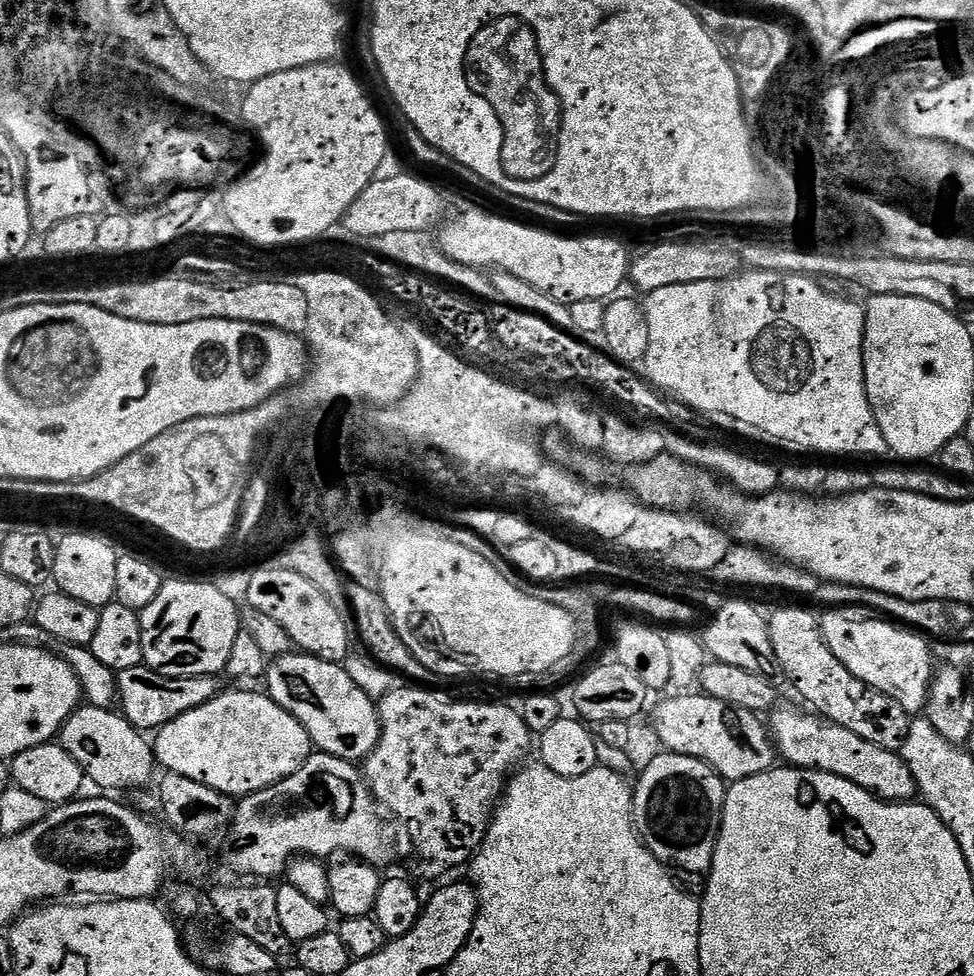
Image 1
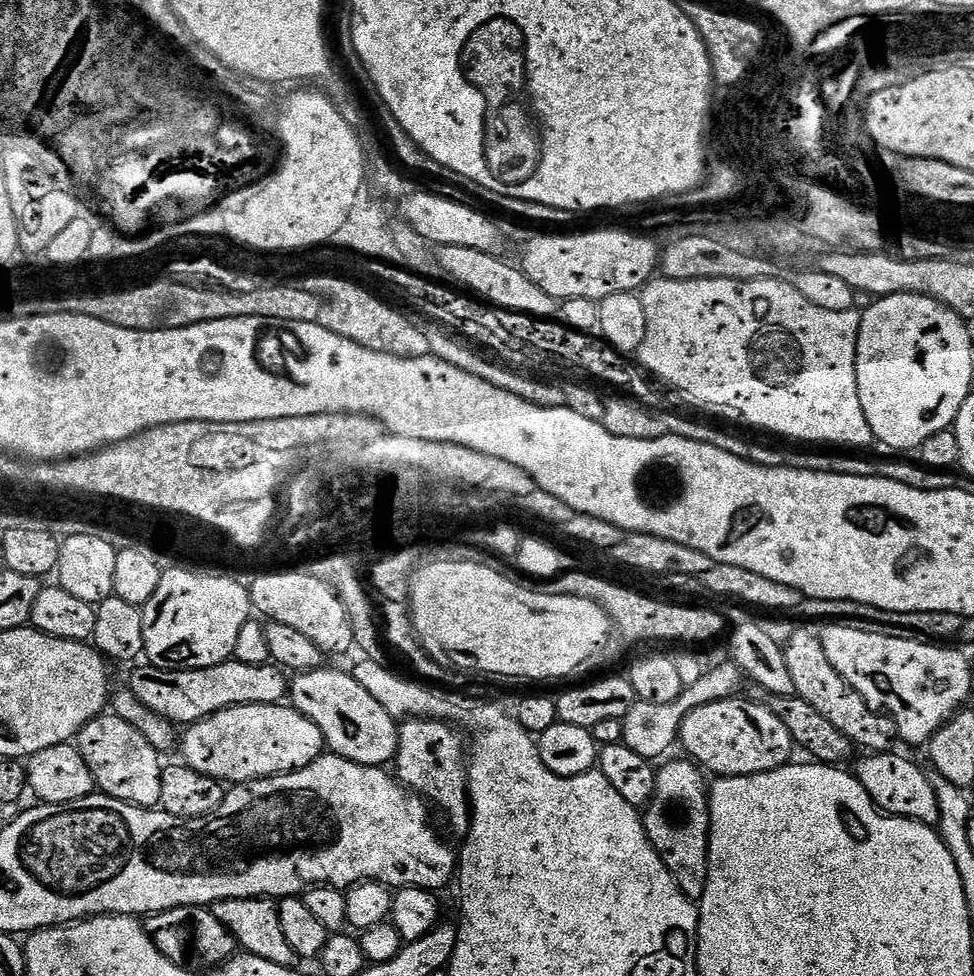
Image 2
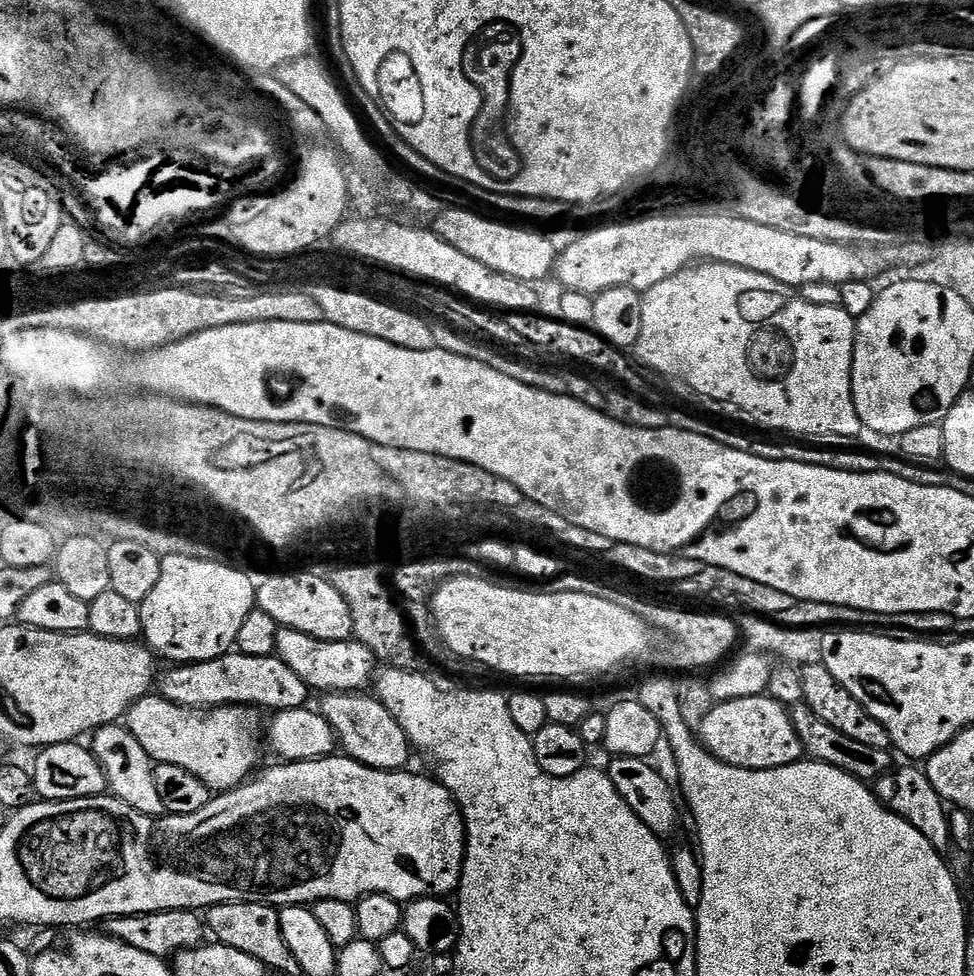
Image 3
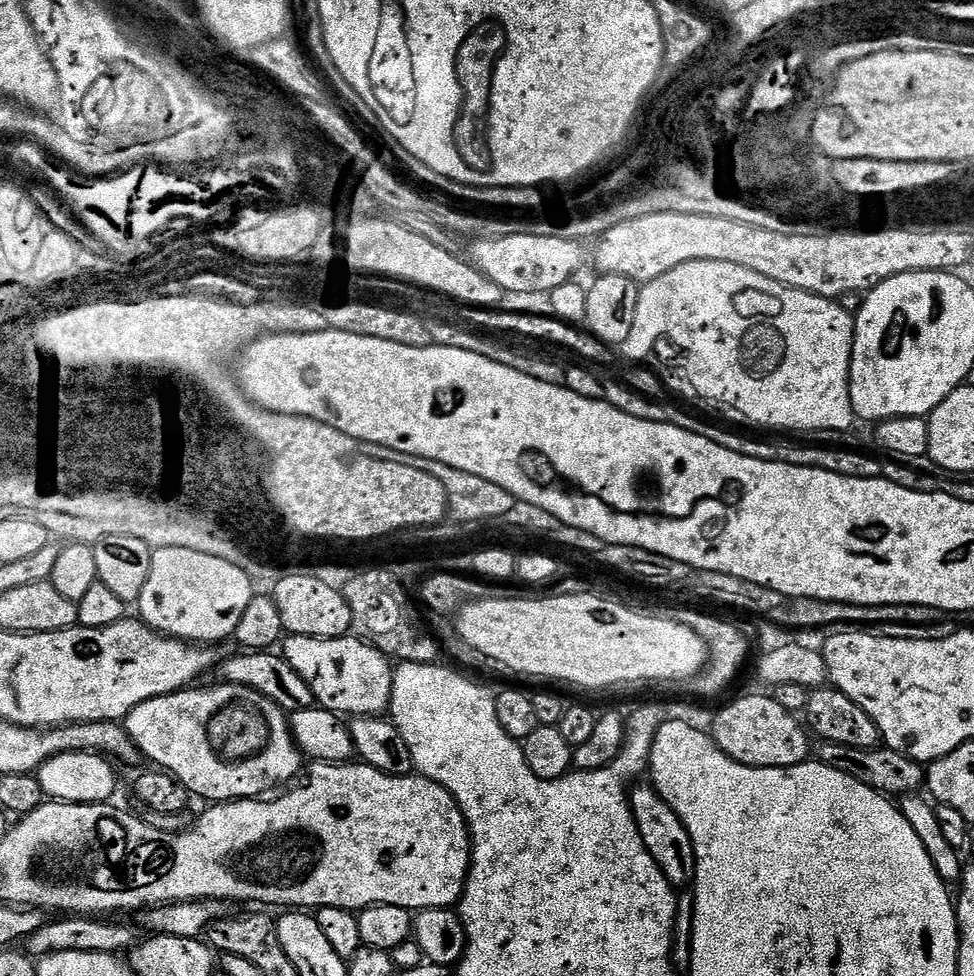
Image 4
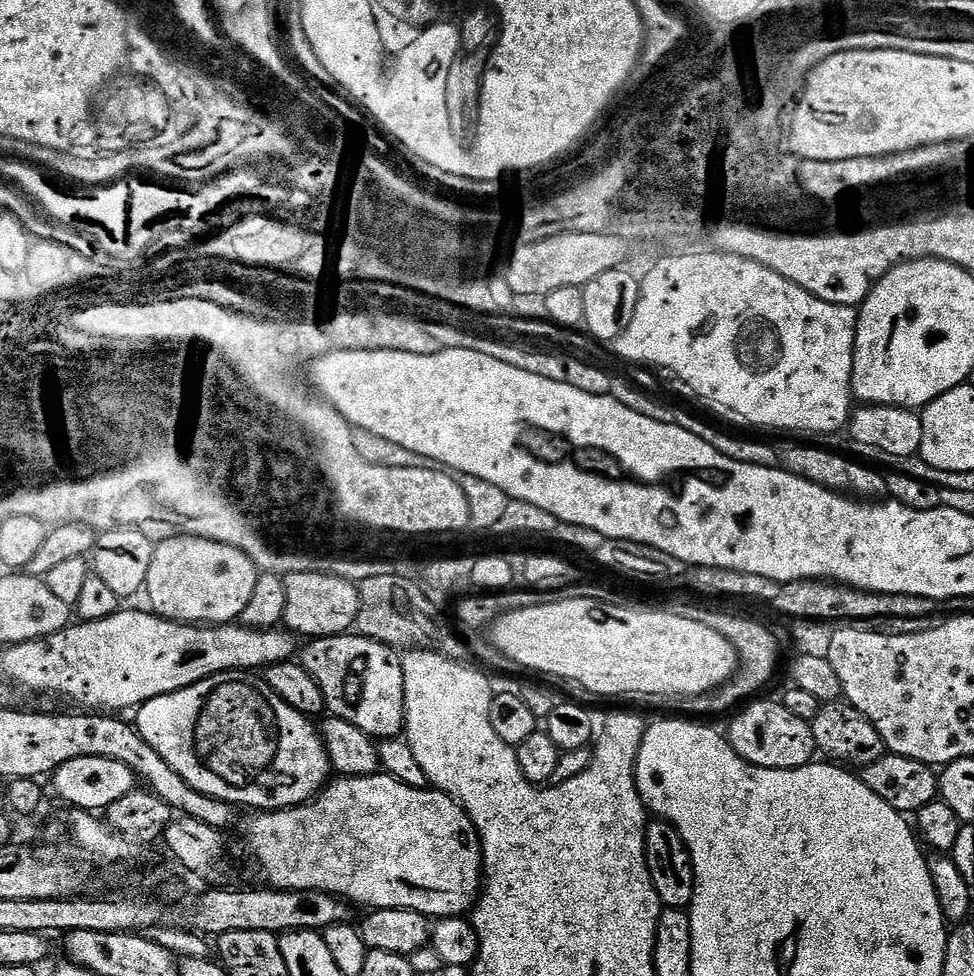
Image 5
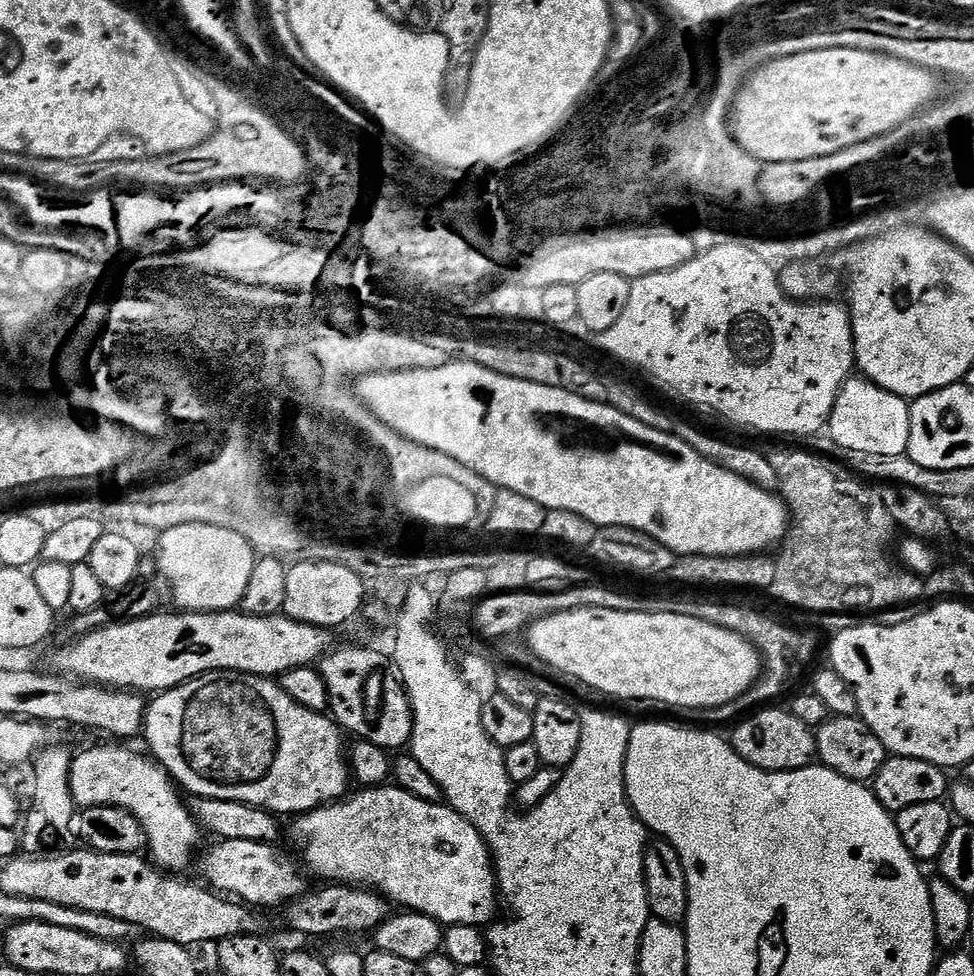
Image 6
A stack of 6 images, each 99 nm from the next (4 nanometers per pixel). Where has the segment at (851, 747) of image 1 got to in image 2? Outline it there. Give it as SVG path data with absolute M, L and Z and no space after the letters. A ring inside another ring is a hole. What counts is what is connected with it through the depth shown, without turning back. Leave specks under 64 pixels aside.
M895 751L865 755L865 760L855 761L854 775L870 794L872 801L889 816L904 816L923 824L939 825L938 794L933 777L928 777L918 765Z

